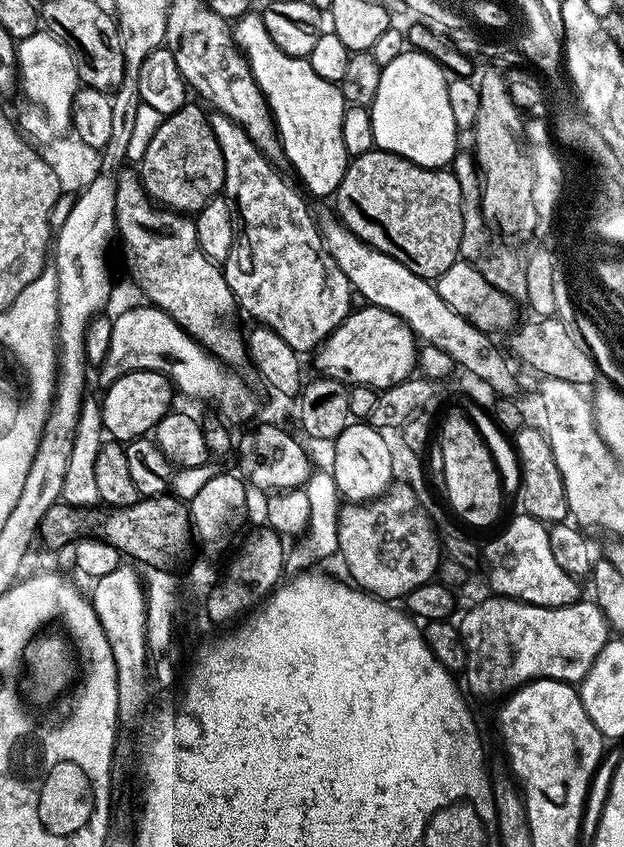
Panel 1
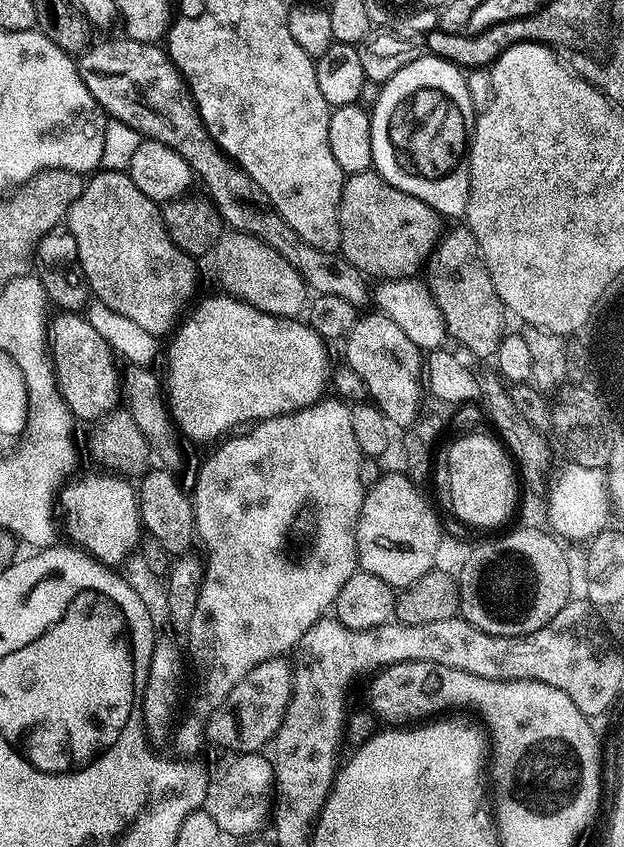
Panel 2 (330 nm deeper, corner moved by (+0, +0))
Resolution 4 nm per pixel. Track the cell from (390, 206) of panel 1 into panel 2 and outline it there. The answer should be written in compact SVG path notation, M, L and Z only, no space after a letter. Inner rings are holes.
M374 170L351 173L340 199L340 252L368 278L407 280L425 267L440 242L442 217L426 202L406 194Z

